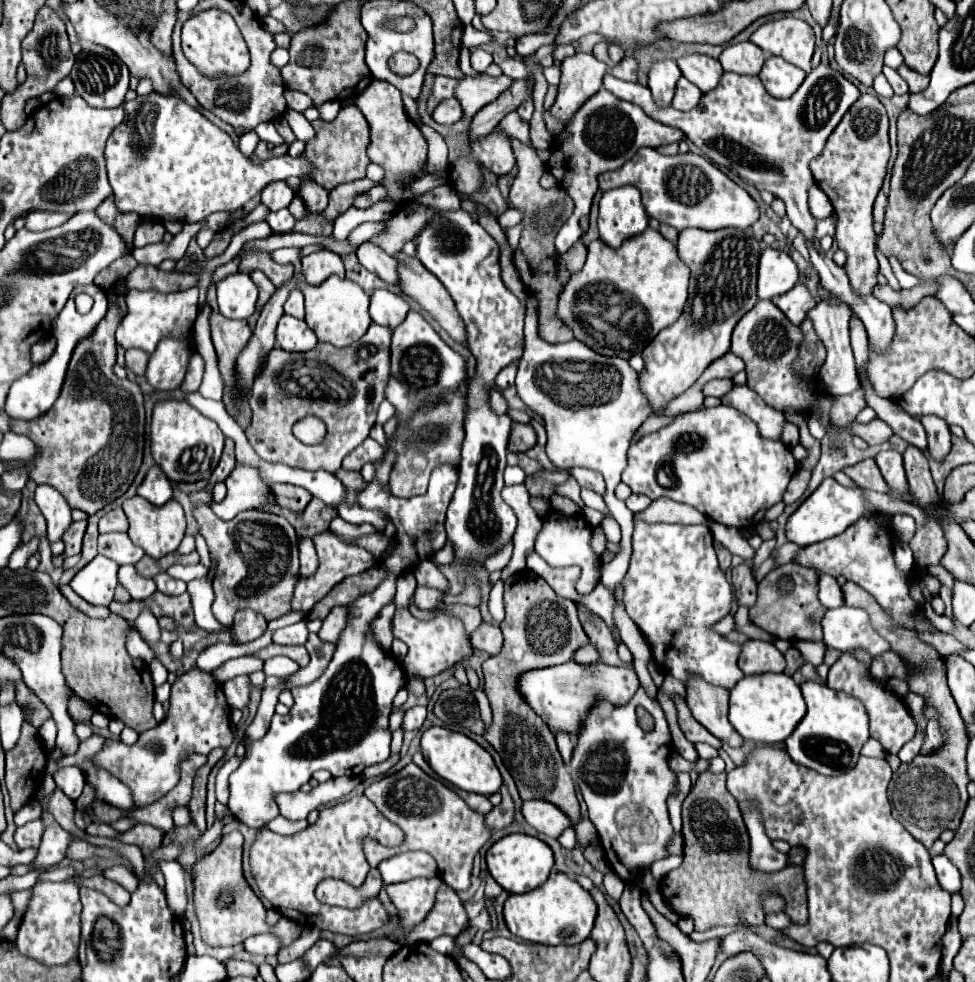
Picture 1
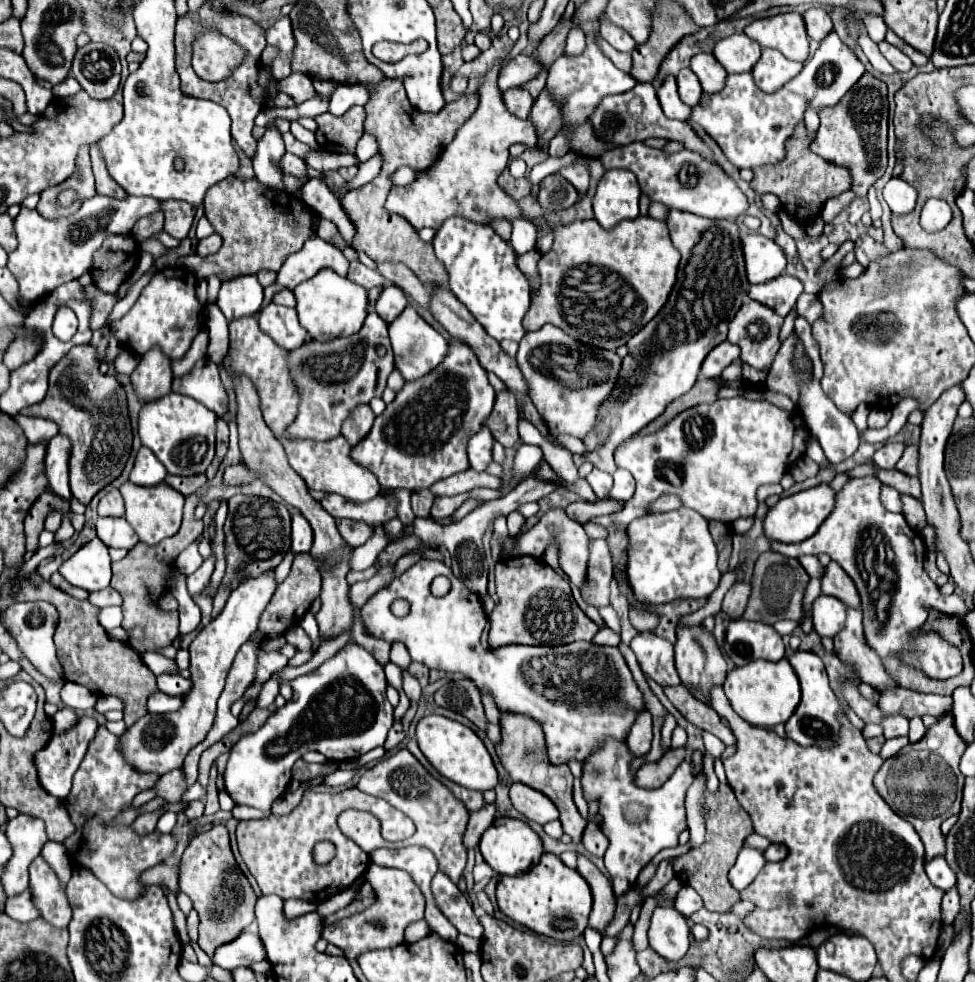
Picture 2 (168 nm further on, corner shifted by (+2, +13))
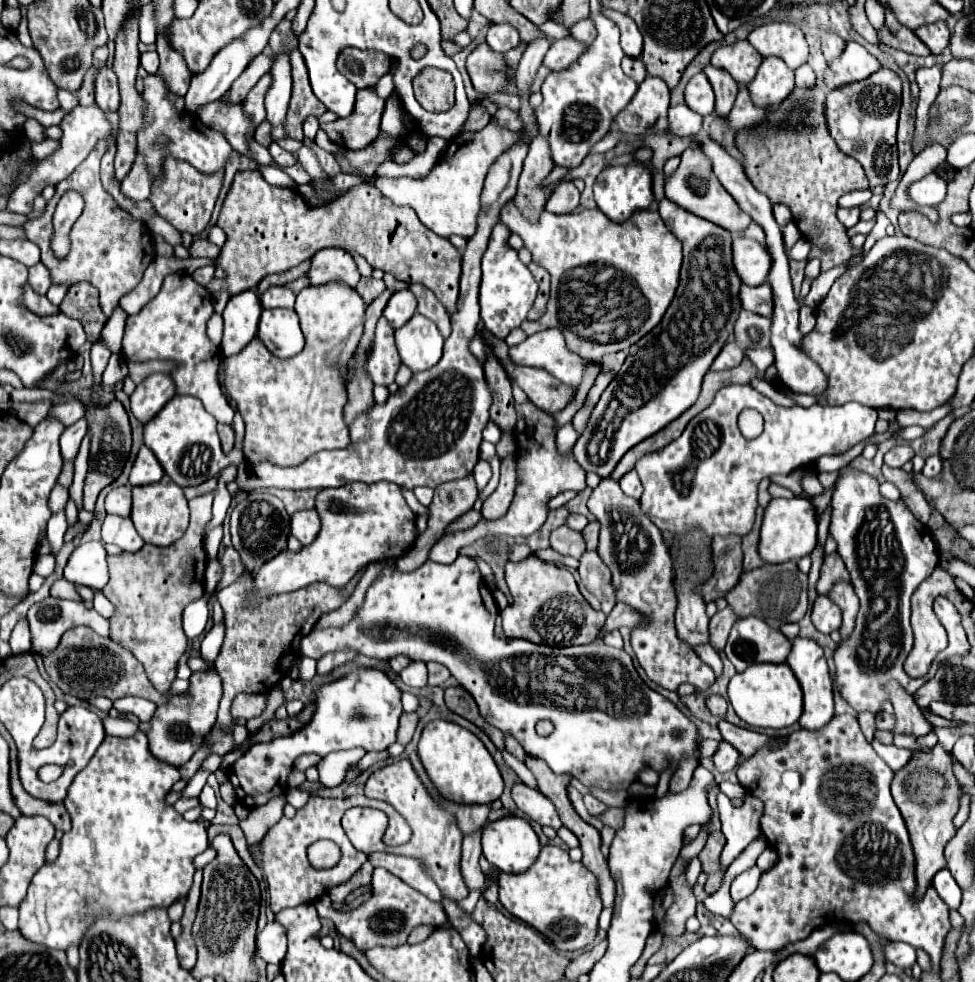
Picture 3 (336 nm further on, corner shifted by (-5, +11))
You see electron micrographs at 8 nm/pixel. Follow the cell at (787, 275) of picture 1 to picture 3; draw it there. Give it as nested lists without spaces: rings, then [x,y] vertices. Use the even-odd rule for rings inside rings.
[[[735,237],[733,239],[733,263],[745,285],[757,287],[767,281],[771,269],[769,249],[755,239]]]

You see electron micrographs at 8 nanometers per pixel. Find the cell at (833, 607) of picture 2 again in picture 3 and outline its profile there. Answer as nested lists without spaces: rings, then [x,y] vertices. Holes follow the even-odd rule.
[[[817,597],[815,599],[815,605],[813,605],[813,613],[811,613],[811,619],[815,623],[815,627],[829,635],[833,631],[837,631],[841,627],[841,609],[829,599],[829,597]]]

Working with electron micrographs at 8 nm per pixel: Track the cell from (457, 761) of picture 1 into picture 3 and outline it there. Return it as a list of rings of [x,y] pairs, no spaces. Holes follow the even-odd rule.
[[[435,719],[425,725],[417,751],[431,781],[439,787],[443,797],[457,803],[491,803],[501,797],[503,777],[487,747],[471,731],[451,721]]]

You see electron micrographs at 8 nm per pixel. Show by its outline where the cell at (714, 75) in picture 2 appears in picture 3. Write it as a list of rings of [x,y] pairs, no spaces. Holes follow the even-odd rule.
[[[707,65],[703,69],[703,73],[707,75],[713,91],[715,91],[715,113],[717,115],[727,115],[735,103],[735,97],[737,97],[737,81],[733,81],[733,77],[723,71],[723,69],[717,69],[715,65]]]

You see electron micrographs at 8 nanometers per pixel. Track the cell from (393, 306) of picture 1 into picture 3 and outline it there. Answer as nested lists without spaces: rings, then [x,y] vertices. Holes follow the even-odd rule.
[[[403,289],[403,291],[397,291],[397,293],[391,295],[383,315],[389,319],[389,323],[395,329],[399,329],[413,317],[415,307],[417,307],[417,301],[415,301],[413,293],[409,289]]]

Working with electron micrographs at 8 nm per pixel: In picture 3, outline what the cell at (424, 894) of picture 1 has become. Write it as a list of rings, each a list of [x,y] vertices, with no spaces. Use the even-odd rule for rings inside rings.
[[[377,867],[373,871],[373,883],[371,885],[373,885],[371,899],[365,901],[361,907],[357,907],[353,911],[347,911],[347,913],[335,911],[331,907],[331,901],[329,901],[327,895],[321,897],[319,903],[315,903],[315,907],[319,909],[319,917],[331,919],[335,923],[337,931],[343,937],[347,937],[349,941],[353,941],[359,951],[367,951],[367,949],[377,947],[377,945],[381,945],[381,947],[405,945],[411,929],[421,925],[421,923],[429,923],[429,925],[435,925],[435,927],[445,925],[447,915],[443,911],[443,905],[439,905],[435,901],[429,901],[425,895],[417,893],[413,887],[403,883],[393,873]]]

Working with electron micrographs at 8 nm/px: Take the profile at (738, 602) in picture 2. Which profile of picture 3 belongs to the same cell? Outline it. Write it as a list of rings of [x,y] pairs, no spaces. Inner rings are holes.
[[[725,607],[723,611],[717,611],[715,617],[711,617],[709,631],[711,631],[711,645],[715,647],[715,651],[719,651],[719,649],[725,647],[725,641],[729,637],[729,631],[735,625],[737,619],[739,617],[733,613],[731,607]]]

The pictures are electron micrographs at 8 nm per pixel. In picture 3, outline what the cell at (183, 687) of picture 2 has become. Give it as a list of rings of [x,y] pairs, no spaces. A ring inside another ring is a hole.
[[[215,491],[189,501],[191,523],[181,541],[175,541],[165,549],[145,545],[137,553],[109,557],[111,579],[105,585],[103,595],[117,609],[117,615],[111,617],[111,639],[121,643],[143,663],[149,681],[161,693],[171,689],[177,661],[187,649],[187,637],[181,627],[181,613],[185,605],[199,599],[205,591],[203,573],[207,557],[203,551],[203,527],[211,519],[213,495]]]

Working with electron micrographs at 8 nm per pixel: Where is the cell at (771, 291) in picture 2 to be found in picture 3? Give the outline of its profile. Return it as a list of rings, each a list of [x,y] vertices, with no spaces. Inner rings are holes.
[[[763,283],[759,287],[741,287],[741,303],[743,309],[759,313],[763,317],[771,317],[773,315],[773,289],[771,285]]]

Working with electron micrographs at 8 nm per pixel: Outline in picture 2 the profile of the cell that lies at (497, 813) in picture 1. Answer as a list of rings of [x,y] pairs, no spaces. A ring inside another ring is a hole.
[[[484,805],[482,811],[474,811],[470,813],[470,821],[464,833],[464,847],[476,847],[480,841],[480,835],[486,831],[486,827],[490,827],[490,823],[494,821],[494,805]]]

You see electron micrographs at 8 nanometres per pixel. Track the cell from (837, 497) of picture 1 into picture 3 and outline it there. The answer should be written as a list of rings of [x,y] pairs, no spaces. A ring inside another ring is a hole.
[[[809,497],[793,499],[771,499],[765,509],[765,519],[761,525],[761,543],[759,555],[765,563],[785,563],[789,559],[801,559],[811,555],[817,547],[817,511]]]

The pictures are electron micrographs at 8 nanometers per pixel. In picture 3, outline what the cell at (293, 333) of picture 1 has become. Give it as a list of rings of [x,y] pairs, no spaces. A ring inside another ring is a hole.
[[[265,309],[261,313],[257,337],[273,355],[281,359],[293,357],[305,347],[299,317],[291,309]]]

